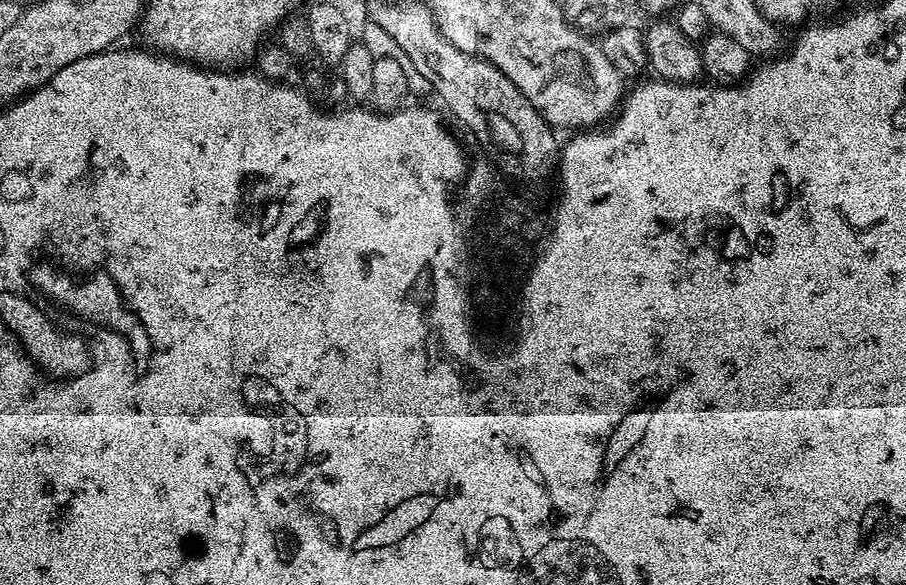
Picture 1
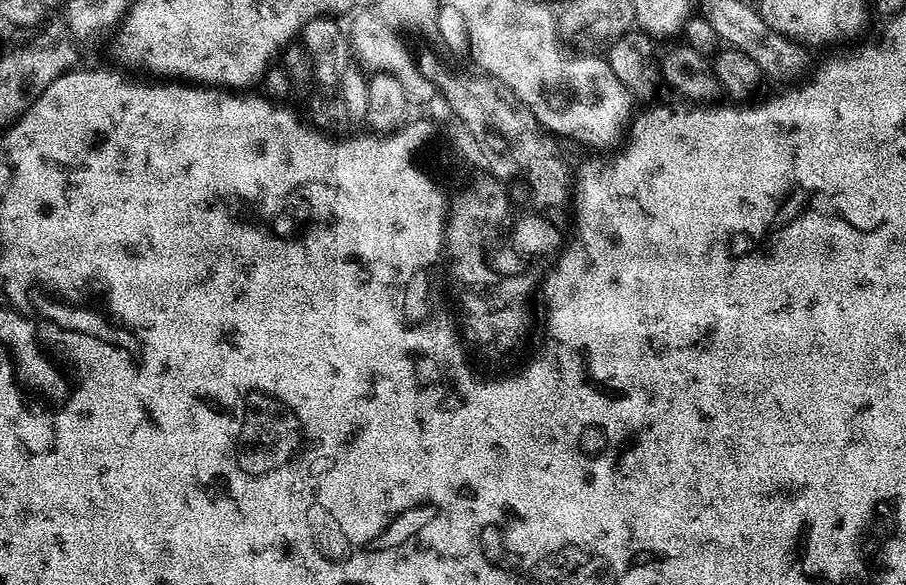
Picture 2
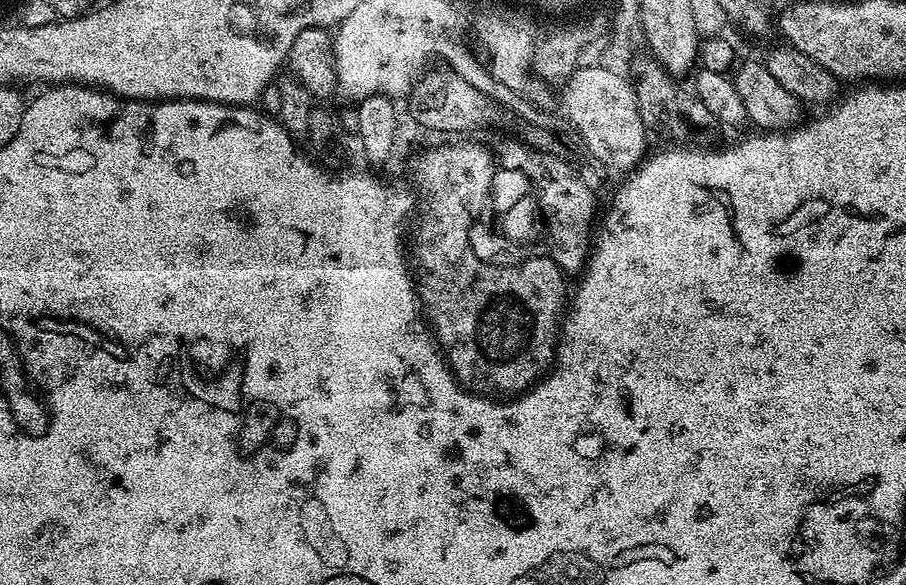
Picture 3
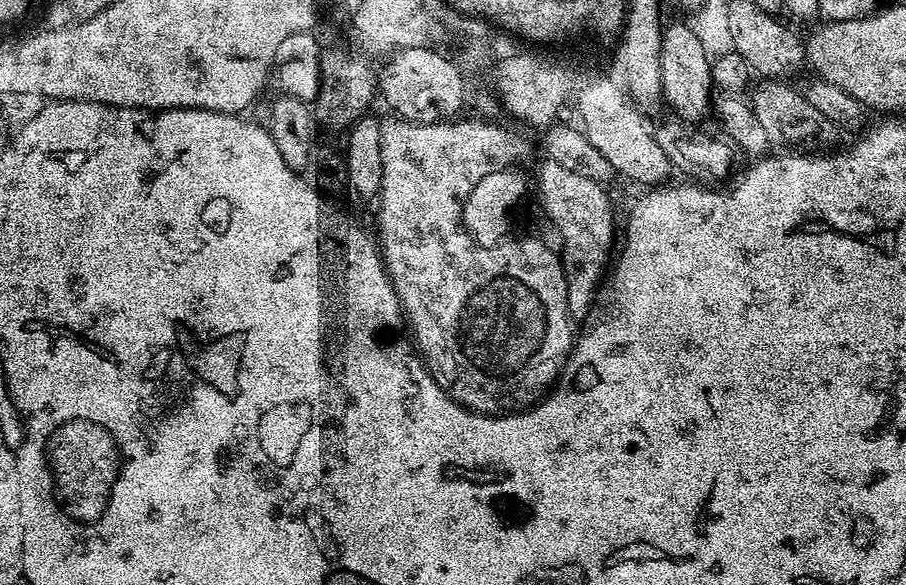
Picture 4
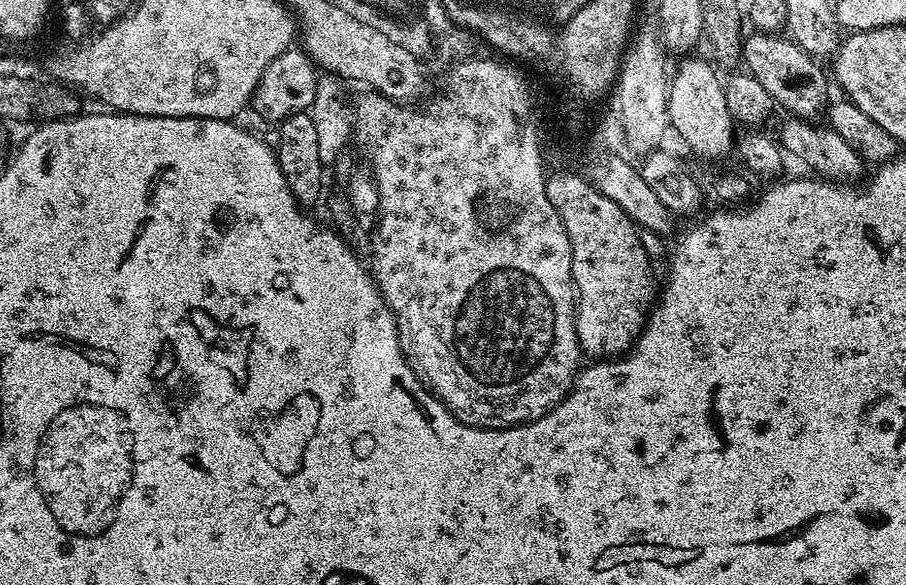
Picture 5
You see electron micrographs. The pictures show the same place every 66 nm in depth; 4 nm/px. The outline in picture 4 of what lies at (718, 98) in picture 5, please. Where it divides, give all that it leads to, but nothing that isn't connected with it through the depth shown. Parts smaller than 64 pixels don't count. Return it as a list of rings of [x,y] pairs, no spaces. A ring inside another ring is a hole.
[[[687,23],[667,25],[661,38],[661,86],[663,99],[672,103],[677,117],[689,122],[700,122],[709,114],[714,100],[712,83],[712,62],[706,58],[702,45],[695,37],[694,30]]]

